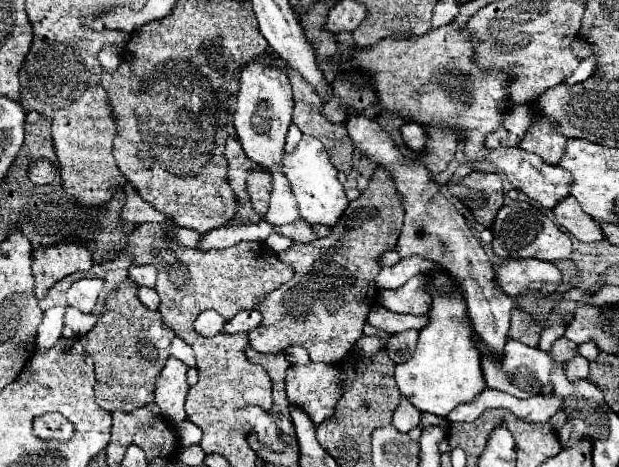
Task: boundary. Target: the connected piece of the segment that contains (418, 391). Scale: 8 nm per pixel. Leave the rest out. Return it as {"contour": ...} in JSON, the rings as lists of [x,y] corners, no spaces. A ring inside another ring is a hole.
{"contour":[[[460,292],[452,298],[434,296],[428,316],[430,324],[420,330],[416,352],[404,364],[396,364],[394,380],[400,394],[420,412],[446,418],[458,404],[474,400],[486,388],[486,384],[480,370],[480,352],[472,342],[474,330],[468,320],[464,296]]]}

